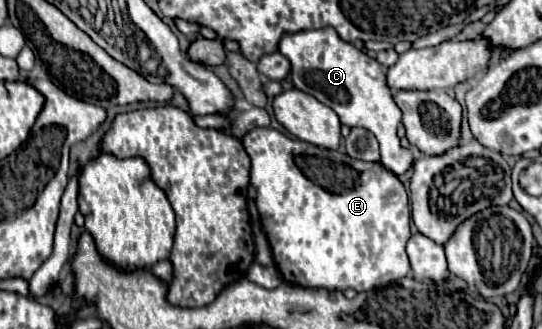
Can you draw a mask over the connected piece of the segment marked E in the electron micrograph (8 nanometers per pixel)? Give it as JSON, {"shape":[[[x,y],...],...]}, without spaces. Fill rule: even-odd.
{"shape":[[[255,128],[253,132],[249,132],[243,138],[243,146],[251,158],[251,182],[257,188],[255,202],[257,202],[257,208],[261,214],[261,224],[267,234],[269,246],[273,250],[273,260],[275,260],[283,280],[287,280],[289,284],[305,286],[305,288],[325,288],[325,290],[341,290],[341,292],[345,292],[347,288],[353,288],[357,292],[367,292],[373,288],[387,286],[389,282],[395,282],[399,278],[405,278],[411,272],[411,266],[409,266],[409,260],[405,254],[405,244],[407,244],[407,238],[411,236],[411,228],[409,228],[411,212],[409,212],[407,192],[405,192],[401,180],[395,174],[391,174],[381,162],[357,160],[357,158],[351,158],[337,150],[327,150],[327,148],[319,148],[319,146],[313,146],[303,140],[289,138],[273,128]]]}

